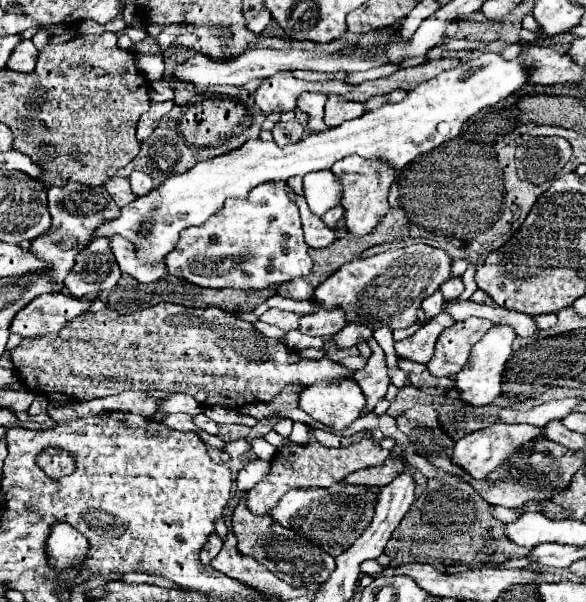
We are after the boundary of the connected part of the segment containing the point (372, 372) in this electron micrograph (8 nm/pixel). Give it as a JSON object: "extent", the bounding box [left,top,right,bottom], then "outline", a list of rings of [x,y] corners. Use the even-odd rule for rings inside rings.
{"extent":[354,339,390,415],"outline":[[[370,339],[368,345],[372,349],[372,357],[368,359],[366,367],[356,371],[356,379],[354,379],[360,385],[360,389],[364,389],[364,397],[368,399],[368,407],[364,407],[364,415],[374,411],[374,407],[386,395],[386,389],[390,385],[384,351],[376,343],[376,339]]]}

